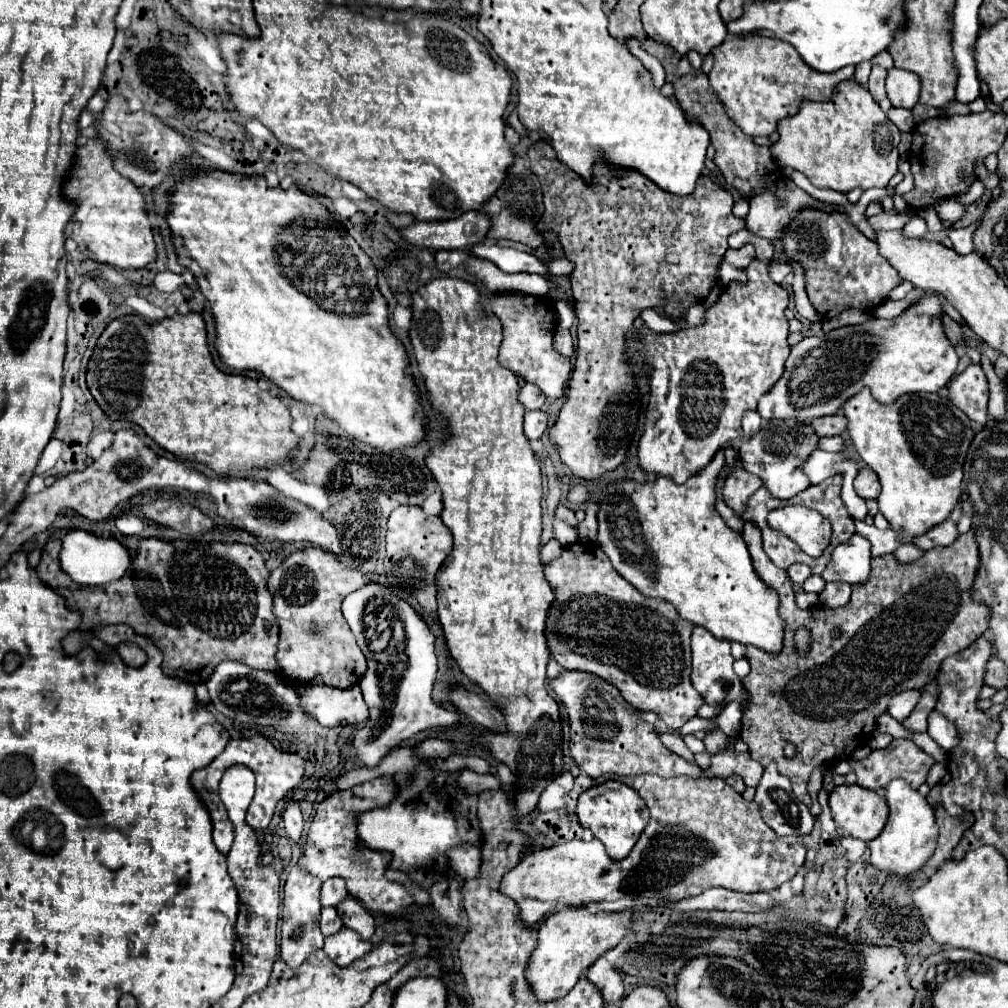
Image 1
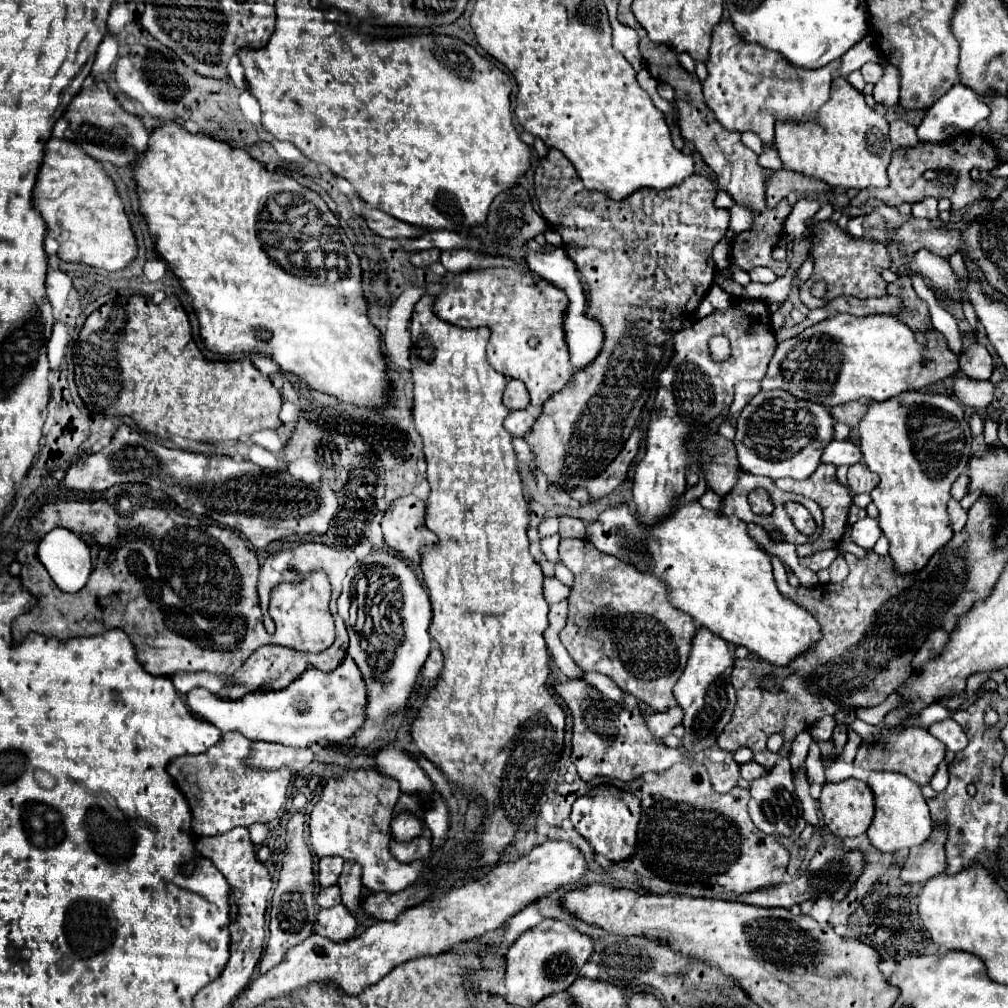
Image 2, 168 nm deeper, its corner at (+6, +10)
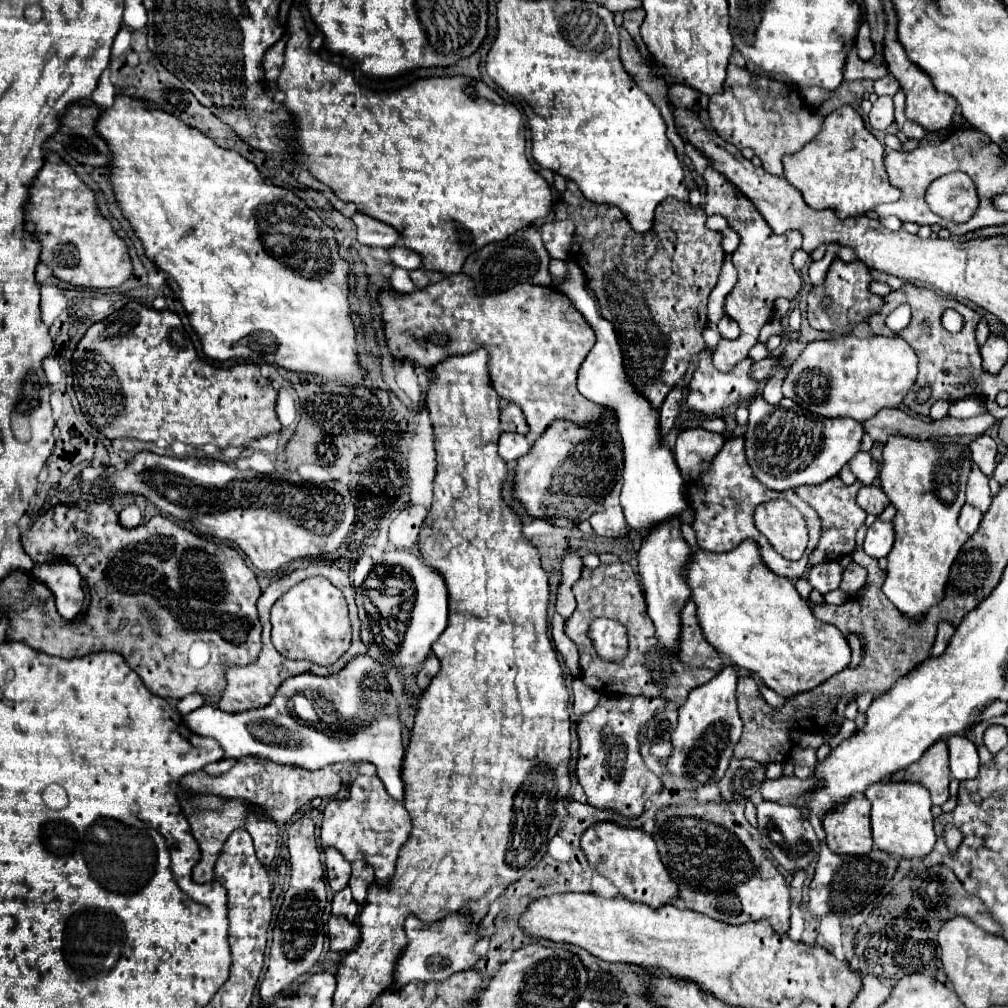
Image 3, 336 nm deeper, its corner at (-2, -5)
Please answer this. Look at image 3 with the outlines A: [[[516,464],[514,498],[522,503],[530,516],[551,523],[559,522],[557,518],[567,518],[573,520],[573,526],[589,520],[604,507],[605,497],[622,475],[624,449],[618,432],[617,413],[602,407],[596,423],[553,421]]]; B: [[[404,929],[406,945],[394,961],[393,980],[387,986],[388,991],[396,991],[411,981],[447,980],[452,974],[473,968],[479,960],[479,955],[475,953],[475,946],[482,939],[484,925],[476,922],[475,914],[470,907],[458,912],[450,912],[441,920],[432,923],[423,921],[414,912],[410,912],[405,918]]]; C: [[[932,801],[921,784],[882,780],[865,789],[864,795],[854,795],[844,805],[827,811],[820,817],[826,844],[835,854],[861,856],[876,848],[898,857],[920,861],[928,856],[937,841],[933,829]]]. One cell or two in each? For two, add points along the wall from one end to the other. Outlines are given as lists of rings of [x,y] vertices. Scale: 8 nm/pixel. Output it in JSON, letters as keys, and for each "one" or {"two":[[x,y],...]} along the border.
{"A":"one","B":"one","C":{"two":[[863,795],[869,800],[871,805],[871,836],[875,847]]}}

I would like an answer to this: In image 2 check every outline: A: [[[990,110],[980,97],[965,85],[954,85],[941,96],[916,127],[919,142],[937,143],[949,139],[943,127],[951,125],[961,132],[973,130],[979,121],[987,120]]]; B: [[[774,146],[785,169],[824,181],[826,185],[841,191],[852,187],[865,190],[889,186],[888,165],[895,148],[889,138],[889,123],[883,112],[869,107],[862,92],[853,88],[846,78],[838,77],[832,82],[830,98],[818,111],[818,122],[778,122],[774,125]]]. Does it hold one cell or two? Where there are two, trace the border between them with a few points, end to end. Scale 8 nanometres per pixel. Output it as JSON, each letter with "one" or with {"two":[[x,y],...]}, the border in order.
{"A":"one","B":"one"}

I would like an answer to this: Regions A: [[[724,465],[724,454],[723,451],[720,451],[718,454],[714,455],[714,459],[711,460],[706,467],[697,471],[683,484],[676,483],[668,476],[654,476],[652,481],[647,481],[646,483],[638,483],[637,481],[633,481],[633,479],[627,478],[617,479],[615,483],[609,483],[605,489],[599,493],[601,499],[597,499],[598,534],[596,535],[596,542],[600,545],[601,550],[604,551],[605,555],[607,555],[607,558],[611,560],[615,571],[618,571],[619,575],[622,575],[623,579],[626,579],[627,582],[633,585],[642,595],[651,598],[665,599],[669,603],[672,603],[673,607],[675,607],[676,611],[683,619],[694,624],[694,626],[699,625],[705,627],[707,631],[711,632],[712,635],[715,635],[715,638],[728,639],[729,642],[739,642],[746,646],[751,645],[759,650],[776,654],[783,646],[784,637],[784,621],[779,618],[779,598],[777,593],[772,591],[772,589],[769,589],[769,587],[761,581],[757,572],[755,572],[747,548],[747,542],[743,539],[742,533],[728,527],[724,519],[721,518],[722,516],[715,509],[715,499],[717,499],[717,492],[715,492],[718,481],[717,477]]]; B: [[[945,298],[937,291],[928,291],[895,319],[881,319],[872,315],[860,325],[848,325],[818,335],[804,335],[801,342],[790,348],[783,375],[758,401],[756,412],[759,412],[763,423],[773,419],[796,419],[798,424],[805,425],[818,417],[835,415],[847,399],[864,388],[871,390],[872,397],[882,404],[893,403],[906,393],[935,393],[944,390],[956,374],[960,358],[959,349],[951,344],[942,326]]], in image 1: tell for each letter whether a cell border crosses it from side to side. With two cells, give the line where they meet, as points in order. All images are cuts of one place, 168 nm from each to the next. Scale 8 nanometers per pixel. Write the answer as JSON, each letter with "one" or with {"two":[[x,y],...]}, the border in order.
{"A":"one","B":"one"}

